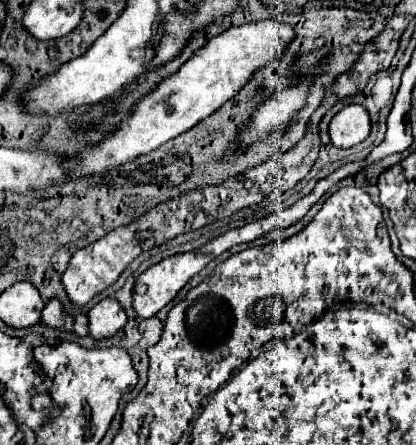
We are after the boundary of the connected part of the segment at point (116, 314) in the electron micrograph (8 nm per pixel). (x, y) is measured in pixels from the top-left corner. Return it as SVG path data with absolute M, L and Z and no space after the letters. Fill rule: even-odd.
M115 298L101 300L87 312L87 316L89 316L89 336L93 340L111 338L127 324L127 314Z

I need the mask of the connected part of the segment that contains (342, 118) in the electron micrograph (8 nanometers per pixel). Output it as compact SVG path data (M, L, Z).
M349 104L337 112L329 124L329 138L335 148L351 148L369 136L369 114L359 104Z

